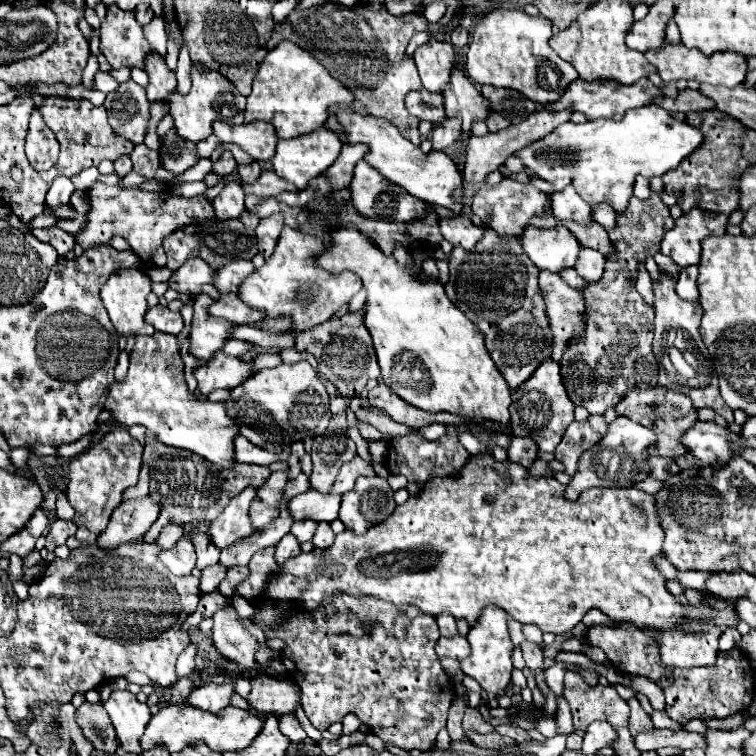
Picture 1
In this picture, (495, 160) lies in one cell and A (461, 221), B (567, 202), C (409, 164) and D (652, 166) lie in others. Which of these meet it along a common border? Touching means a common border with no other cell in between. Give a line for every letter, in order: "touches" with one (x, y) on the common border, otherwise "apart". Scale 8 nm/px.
A: apart
B: apart
C: touches (461, 173)
D: touches (543, 137)

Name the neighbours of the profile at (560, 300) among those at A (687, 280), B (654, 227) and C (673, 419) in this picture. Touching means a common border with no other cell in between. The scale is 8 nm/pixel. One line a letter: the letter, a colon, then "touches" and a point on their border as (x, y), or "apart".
A: apart
B: touches (585, 326)
C: apart

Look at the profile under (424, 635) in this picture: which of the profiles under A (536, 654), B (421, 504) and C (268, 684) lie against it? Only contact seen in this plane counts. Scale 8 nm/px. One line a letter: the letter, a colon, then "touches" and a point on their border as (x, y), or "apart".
A: apart
B: touches (367, 598)
C: touches (298, 687)

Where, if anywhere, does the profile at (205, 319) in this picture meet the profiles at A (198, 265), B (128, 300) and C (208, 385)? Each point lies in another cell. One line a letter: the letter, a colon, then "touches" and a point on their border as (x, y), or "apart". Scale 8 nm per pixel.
A: touches (207, 294)
B: apart
C: touches (215, 355)

